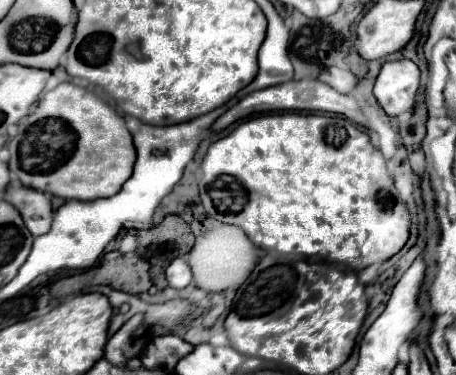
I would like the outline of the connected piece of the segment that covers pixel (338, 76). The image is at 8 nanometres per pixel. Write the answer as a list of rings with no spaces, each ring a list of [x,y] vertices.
[[[331,66],[331,68],[323,70],[319,74],[319,80],[325,82],[325,84],[329,84],[331,88],[335,88],[341,94],[349,94],[357,86],[357,76],[351,70],[337,68],[337,66]]]

